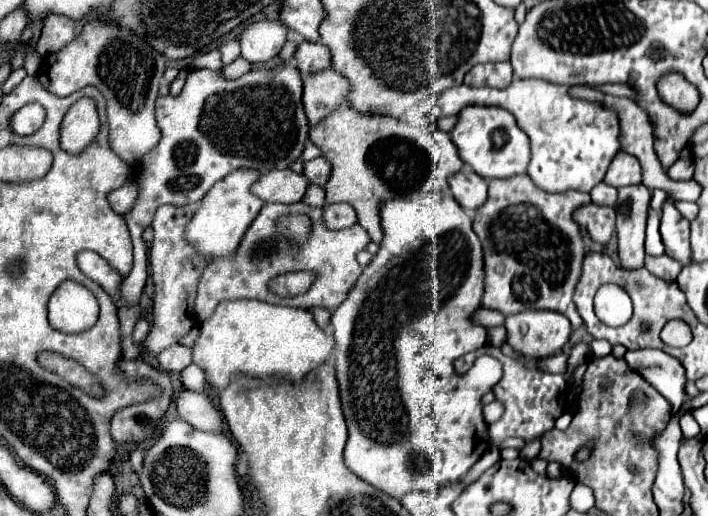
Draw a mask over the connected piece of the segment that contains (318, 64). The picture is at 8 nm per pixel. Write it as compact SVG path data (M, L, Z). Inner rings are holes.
M302 41L296 49L296 65L302 75L314 75L324 69L328 69L332 63L332 55L328 53L328 47L322 43Z

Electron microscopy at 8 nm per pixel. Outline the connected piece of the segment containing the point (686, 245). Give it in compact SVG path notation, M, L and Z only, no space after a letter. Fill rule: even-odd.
M672 201L664 205L660 233L662 233L662 243L666 247L666 255L678 259L682 265L688 265L690 263L690 221L676 211Z

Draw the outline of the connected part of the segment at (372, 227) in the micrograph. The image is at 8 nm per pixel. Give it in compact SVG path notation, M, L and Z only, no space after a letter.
M340 107L324 121L310 127L310 141L316 143L332 163L330 181L324 185L328 203L350 203L358 213L358 223L370 233L374 243L382 241L380 203L400 195L428 193L444 189L450 175L464 167L450 133L438 127L414 127L396 117L376 117Z

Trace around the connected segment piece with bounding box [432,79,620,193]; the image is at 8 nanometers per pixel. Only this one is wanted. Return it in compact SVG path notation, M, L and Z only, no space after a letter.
M514 79L508 89L474 89L474 87L452 87L436 95L432 115L448 117L458 115L468 105L504 107L514 113L518 125L532 141L532 161L528 175L532 181L548 191L582 191L590 193L592 187L604 181L610 161L620 151L620 121L616 111L602 103L574 99L568 93L570 85L556 85L544 79Z

